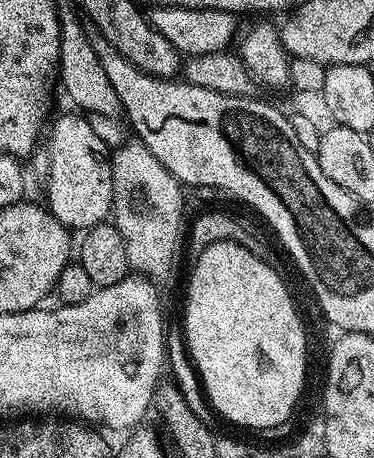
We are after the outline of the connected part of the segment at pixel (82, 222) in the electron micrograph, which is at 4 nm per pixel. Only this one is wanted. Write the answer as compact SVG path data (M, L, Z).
M72 111L73 113L65 113L57 122L53 125L53 130L48 130L47 141L49 137L49 142L47 142L47 148L49 151L49 158L51 159L51 167L49 168L49 179L47 182L47 188L49 188L49 201L47 200L47 208L50 213L52 213L55 219L59 219L61 223L65 225L65 228L70 231L84 231L92 227L92 225L100 225L110 216L111 210L113 208L113 192L111 191L111 183L109 182L109 163L110 158L107 156L107 149L105 153L105 141L100 137L99 134L93 130L94 122L90 120L88 116L82 115L80 112Z

